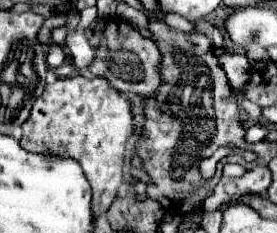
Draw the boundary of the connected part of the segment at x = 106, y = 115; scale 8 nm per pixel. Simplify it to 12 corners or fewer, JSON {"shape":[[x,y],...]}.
{"shape":[[104,76],[48,84],[20,144],[80,162],[92,210],[122,184],[132,102]]}

